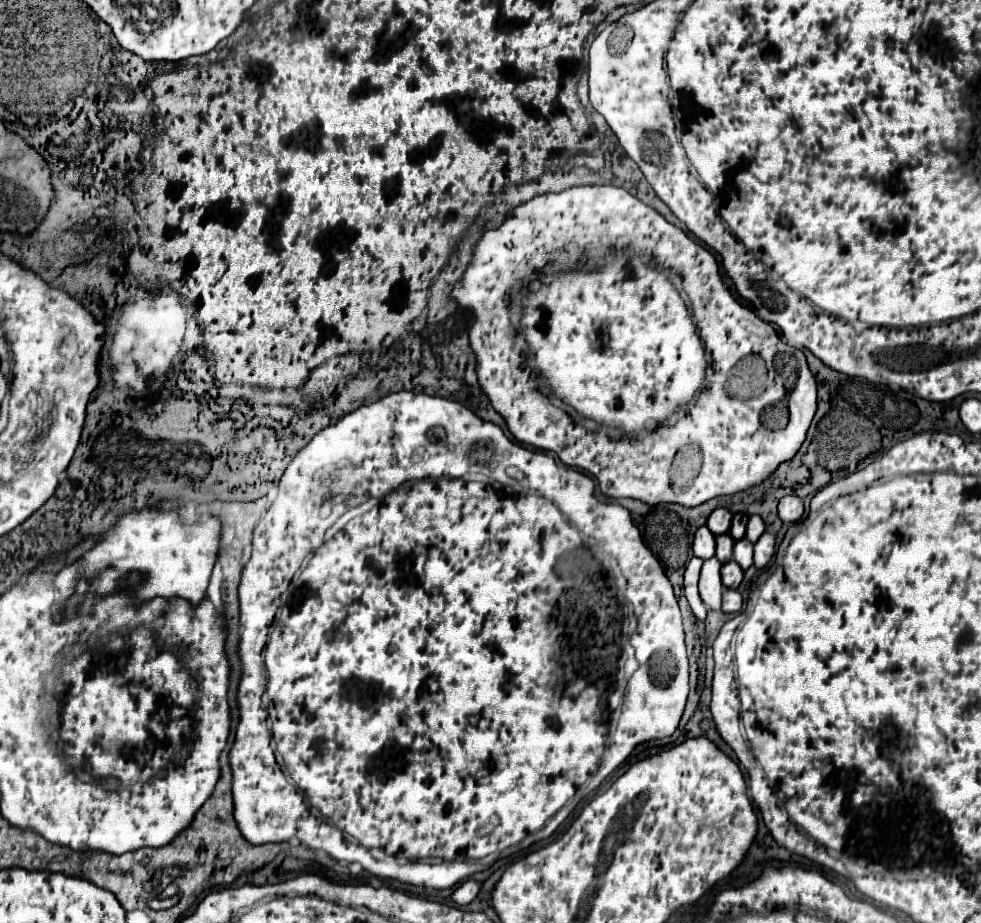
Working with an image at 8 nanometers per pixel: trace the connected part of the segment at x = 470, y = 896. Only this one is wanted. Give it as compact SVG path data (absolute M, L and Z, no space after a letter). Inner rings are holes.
M466 880L464 884L460 884L460 886L454 890L454 894L452 894L450 898L452 898L458 906L466 906L466 904L470 904L470 902L476 898L478 890L480 890L480 884L478 884L476 880Z

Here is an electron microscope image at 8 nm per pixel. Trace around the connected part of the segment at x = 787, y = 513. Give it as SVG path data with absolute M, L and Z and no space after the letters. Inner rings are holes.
M784 496L778 504L778 516L782 518L782 522L798 522L804 514L804 502L798 496Z

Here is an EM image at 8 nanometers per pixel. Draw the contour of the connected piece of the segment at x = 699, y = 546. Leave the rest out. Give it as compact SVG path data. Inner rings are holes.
M706 526L698 528L698 532L694 536L692 550L694 550L694 556L698 556L702 560L708 560L714 556L714 534L710 534Z

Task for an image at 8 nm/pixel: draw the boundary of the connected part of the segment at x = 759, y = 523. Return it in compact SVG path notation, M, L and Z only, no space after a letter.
M750 516L750 520L748 520L748 528L746 528L746 538L750 540L750 542L756 542L760 536L762 536L762 532L764 532L764 520L760 518L760 516Z

